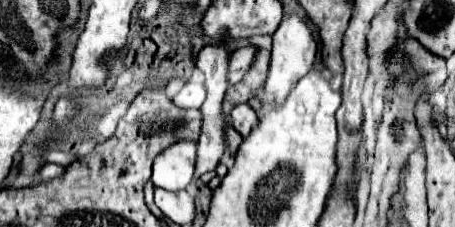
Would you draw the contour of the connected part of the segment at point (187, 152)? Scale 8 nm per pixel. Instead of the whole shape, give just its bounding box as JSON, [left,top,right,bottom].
[152,143,196,191]

